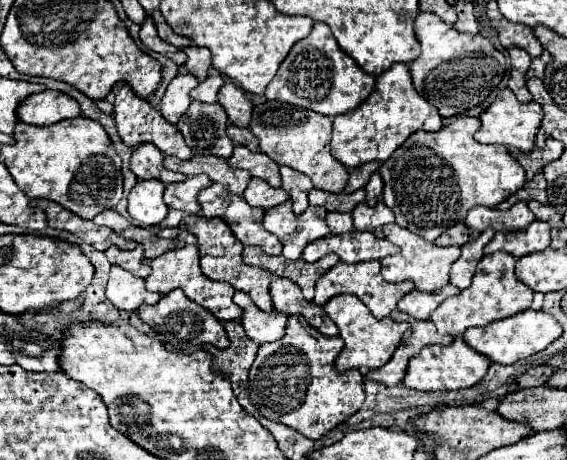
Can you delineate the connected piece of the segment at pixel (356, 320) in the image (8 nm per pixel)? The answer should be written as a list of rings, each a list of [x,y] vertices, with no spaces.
[[[338,294],[334,298],[328,300],[328,304],[324,304],[324,310],[328,312],[330,318],[334,318],[338,330],[340,330],[340,338],[344,340],[344,350],[340,352],[340,356],[336,358],[334,366],[338,372],[346,372],[350,368],[360,368],[360,366],[368,366],[368,368],[380,368],[384,366],[394,350],[398,348],[402,336],[406,330],[410,330],[410,326],[406,326],[406,322],[394,322],[390,316],[378,320],[368,312],[368,306],[362,304],[362,300],[358,296],[352,294]]]

